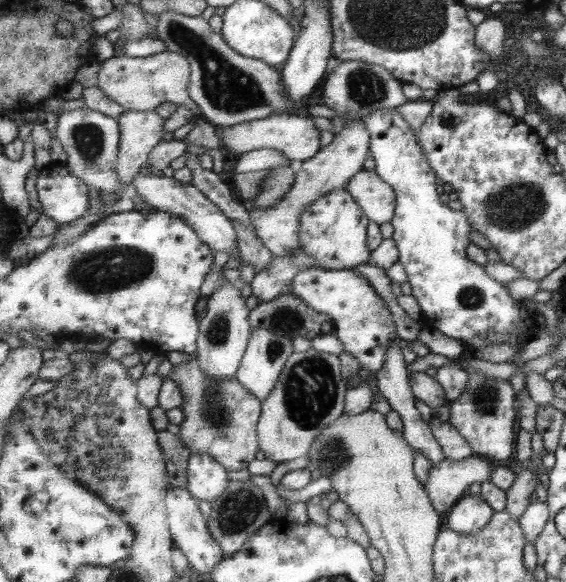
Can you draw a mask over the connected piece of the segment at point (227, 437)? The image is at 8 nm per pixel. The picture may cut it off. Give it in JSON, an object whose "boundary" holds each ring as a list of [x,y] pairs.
{"boundary":[[[190,356],[188,362],[173,366],[164,381],[172,380],[182,391],[182,424],[179,437],[189,454],[203,452],[221,464],[227,471],[247,468],[256,456],[257,422],[261,414],[261,402],[237,381],[235,376],[222,380],[210,380],[202,374],[198,361]]]}

